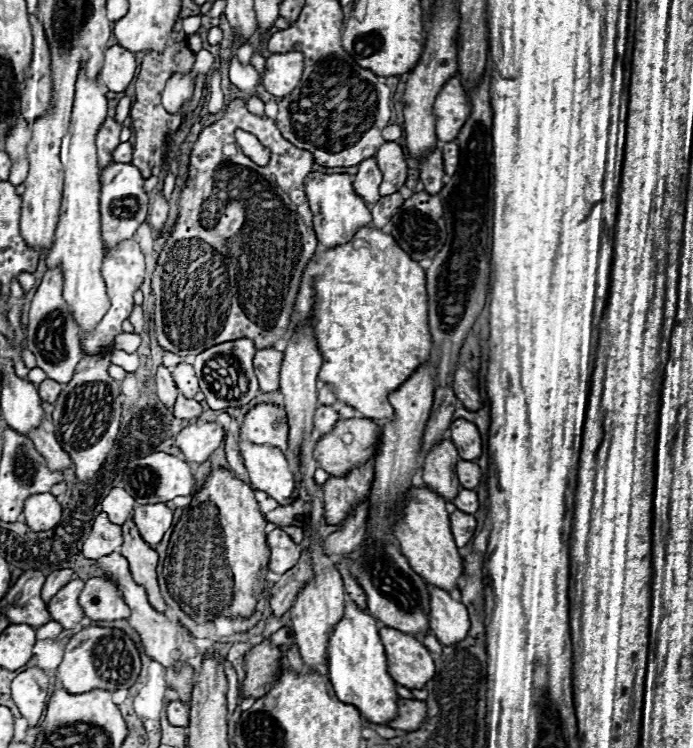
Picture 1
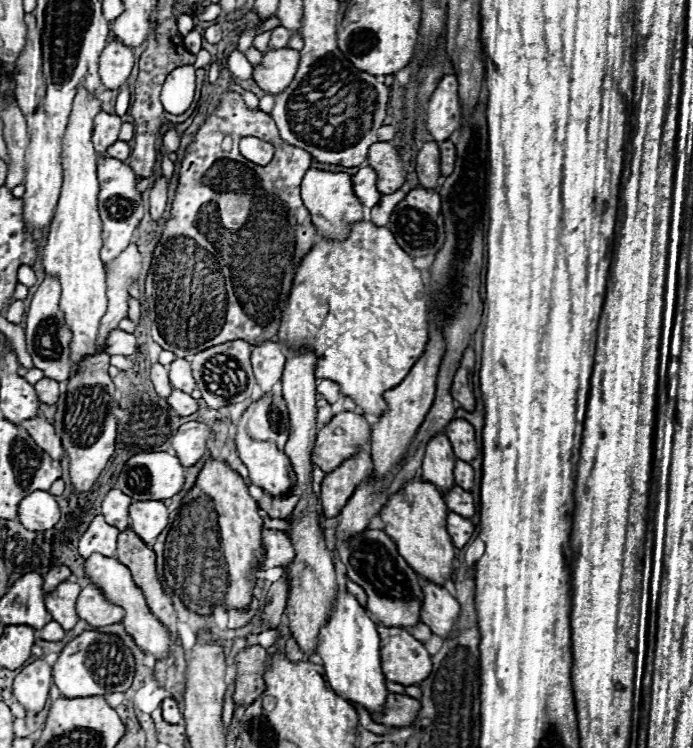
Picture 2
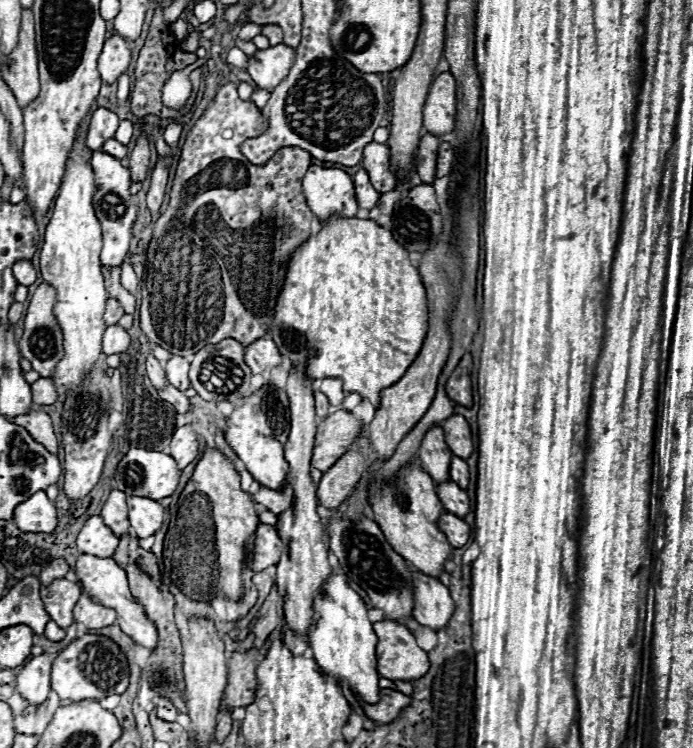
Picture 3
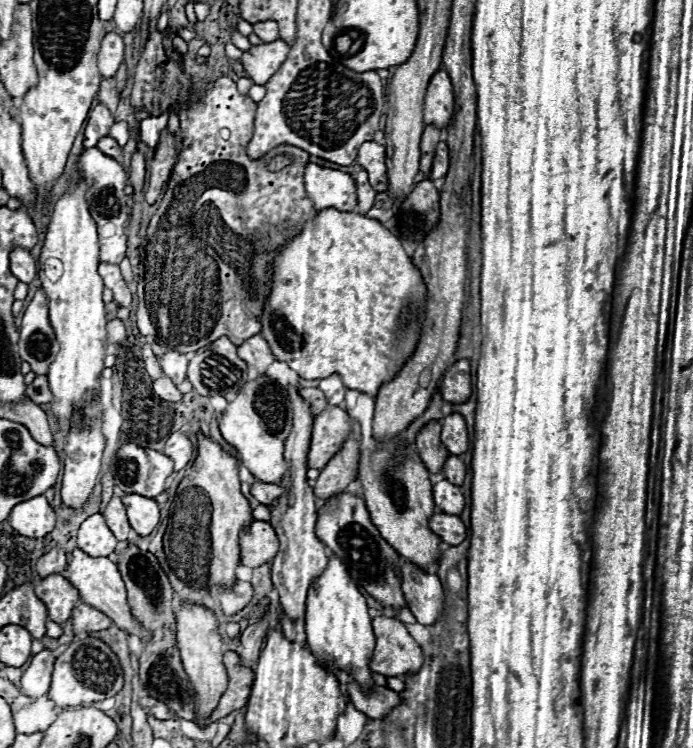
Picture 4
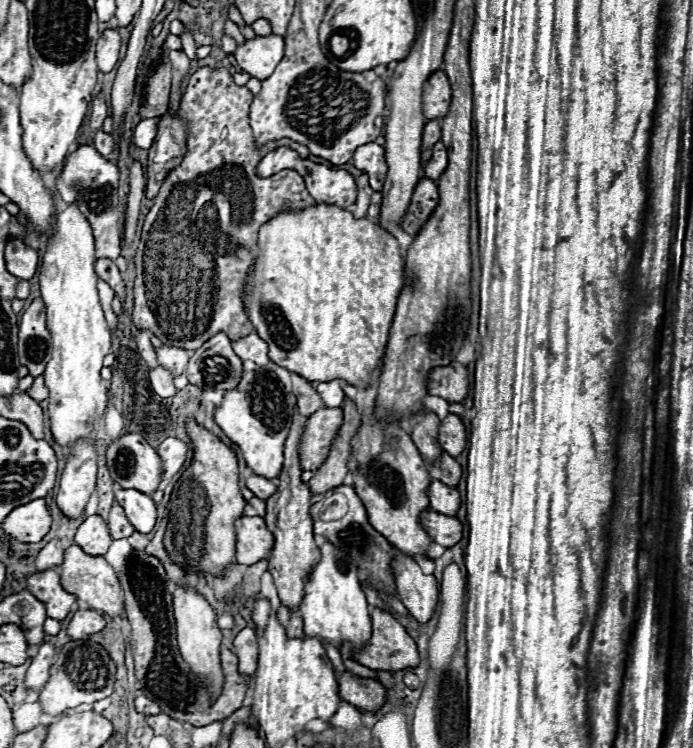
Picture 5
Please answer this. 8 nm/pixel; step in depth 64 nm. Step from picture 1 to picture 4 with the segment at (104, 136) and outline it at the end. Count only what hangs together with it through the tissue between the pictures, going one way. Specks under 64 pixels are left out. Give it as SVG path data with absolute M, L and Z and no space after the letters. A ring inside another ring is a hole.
M98 104L96 108L92 108L88 116L86 136L84 136L84 148L94 148L100 138L108 136L114 122L116 122L114 116L110 114L110 110L104 104Z

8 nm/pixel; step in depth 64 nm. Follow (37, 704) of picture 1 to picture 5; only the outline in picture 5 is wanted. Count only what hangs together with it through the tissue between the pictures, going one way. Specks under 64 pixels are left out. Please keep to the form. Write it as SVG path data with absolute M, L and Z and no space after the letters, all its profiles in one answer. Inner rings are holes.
M44 642L40 646L38 654L32 658L32 664L30 664L28 672L26 672L26 682L24 684L26 684L28 690L40 692L46 686L46 682L50 678L52 662L54 662L54 646Z

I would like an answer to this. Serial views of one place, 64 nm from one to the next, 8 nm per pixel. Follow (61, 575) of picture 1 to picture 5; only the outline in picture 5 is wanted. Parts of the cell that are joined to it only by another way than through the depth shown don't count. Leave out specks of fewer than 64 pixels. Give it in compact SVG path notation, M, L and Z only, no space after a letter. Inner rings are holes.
M50 540L38 554L36 558L36 568L40 572L50 570L54 566L60 566L64 560L64 546L60 544L60 540Z

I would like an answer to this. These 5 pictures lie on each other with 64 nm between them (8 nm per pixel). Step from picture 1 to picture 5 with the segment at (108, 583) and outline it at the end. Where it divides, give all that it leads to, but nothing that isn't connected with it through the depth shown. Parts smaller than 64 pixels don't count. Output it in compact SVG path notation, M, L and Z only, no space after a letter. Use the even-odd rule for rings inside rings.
M80 608L68 624L68 636L72 640L82 640L82 632L84 634L94 634L94 632L100 632L104 626L106 626L106 620L100 612Z

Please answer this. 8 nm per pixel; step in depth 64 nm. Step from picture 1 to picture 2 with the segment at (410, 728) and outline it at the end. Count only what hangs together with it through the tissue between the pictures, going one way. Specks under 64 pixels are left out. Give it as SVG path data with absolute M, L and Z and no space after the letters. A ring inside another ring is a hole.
M390 692L388 694L388 710L386 710L386 714L378 714L378 716L374 716L374 720L384 724L384 726L404 728L404 726L414 724L418 712L420 712L420 702L416 698Z

